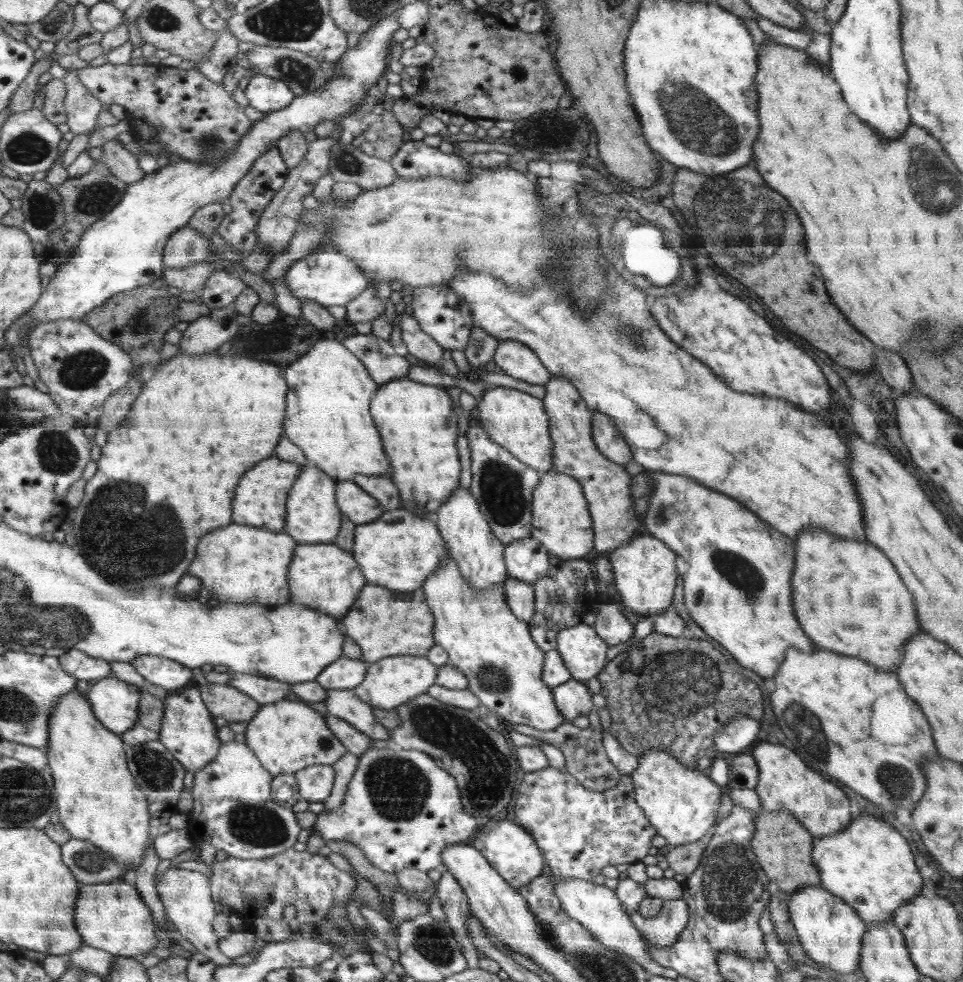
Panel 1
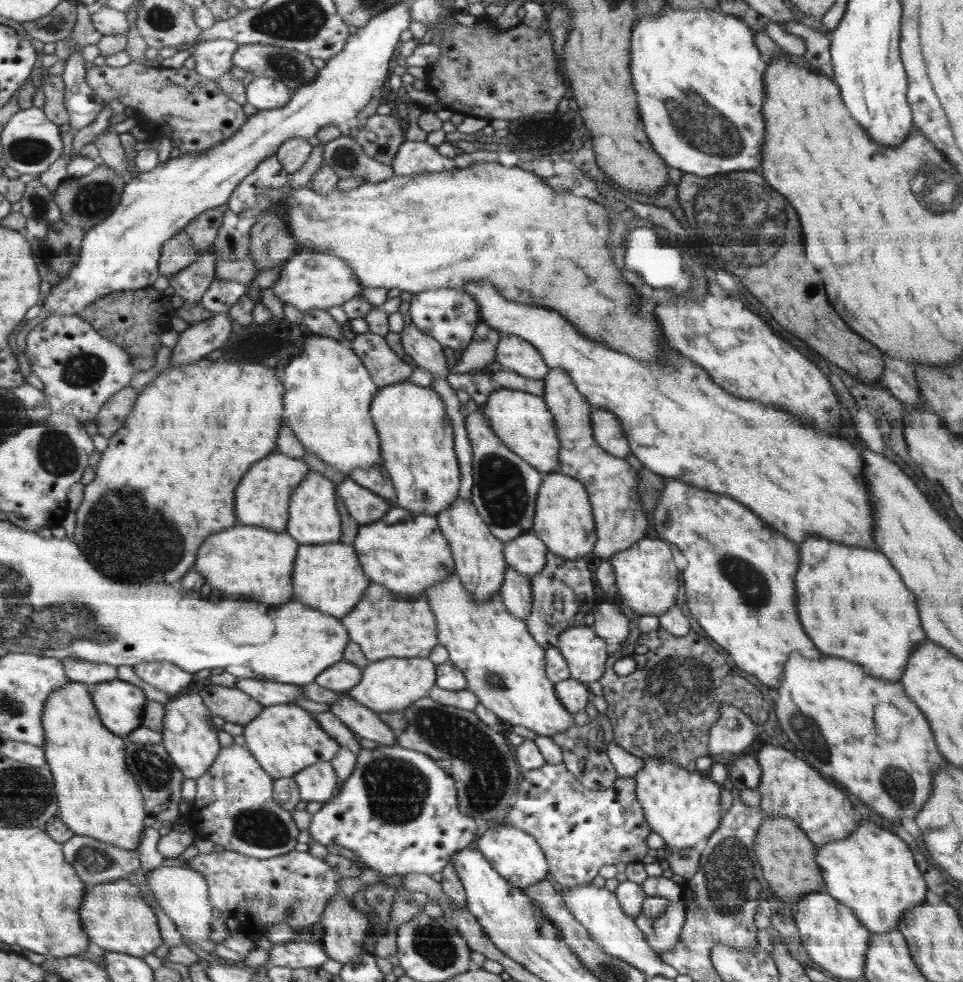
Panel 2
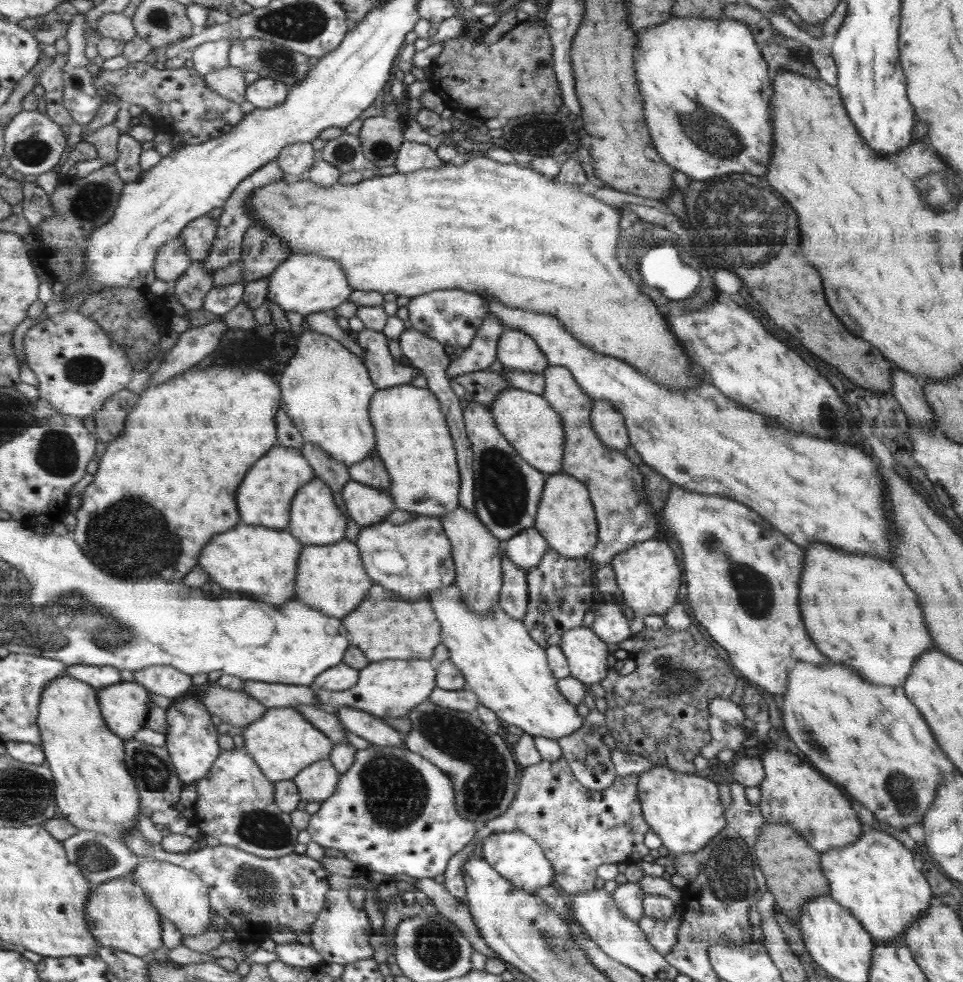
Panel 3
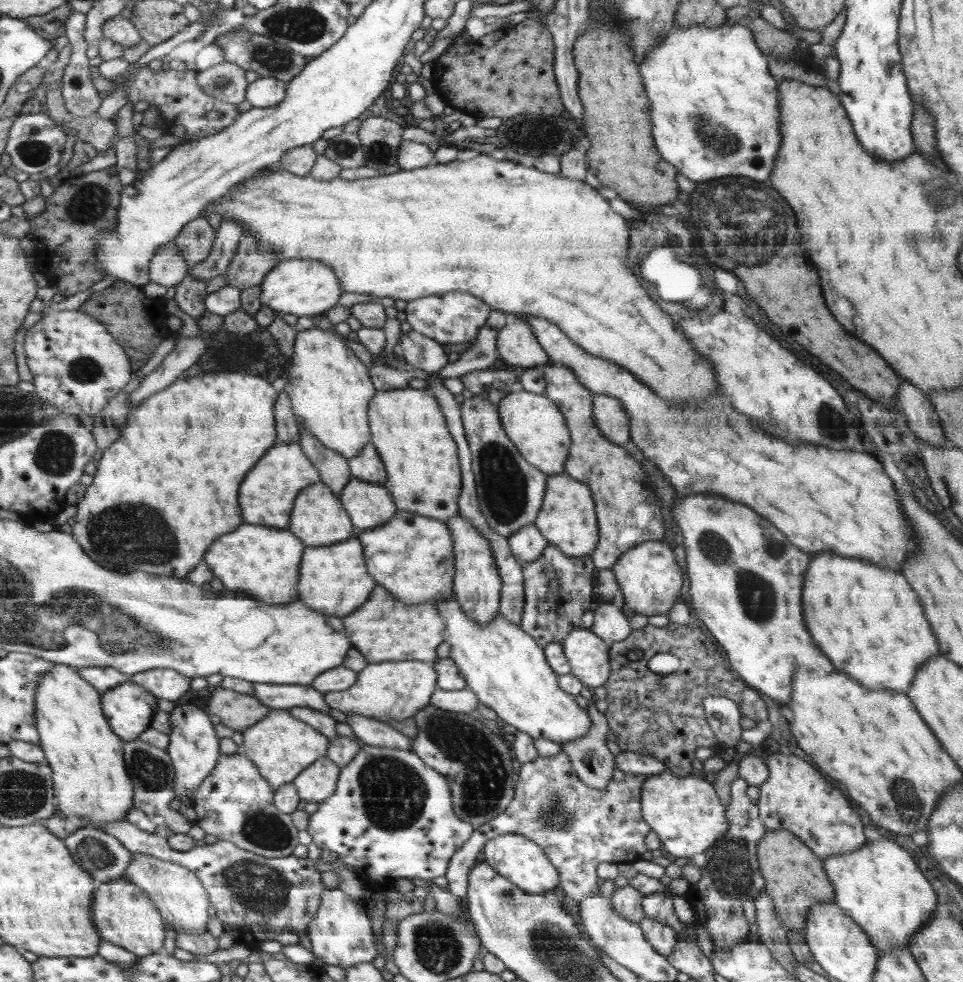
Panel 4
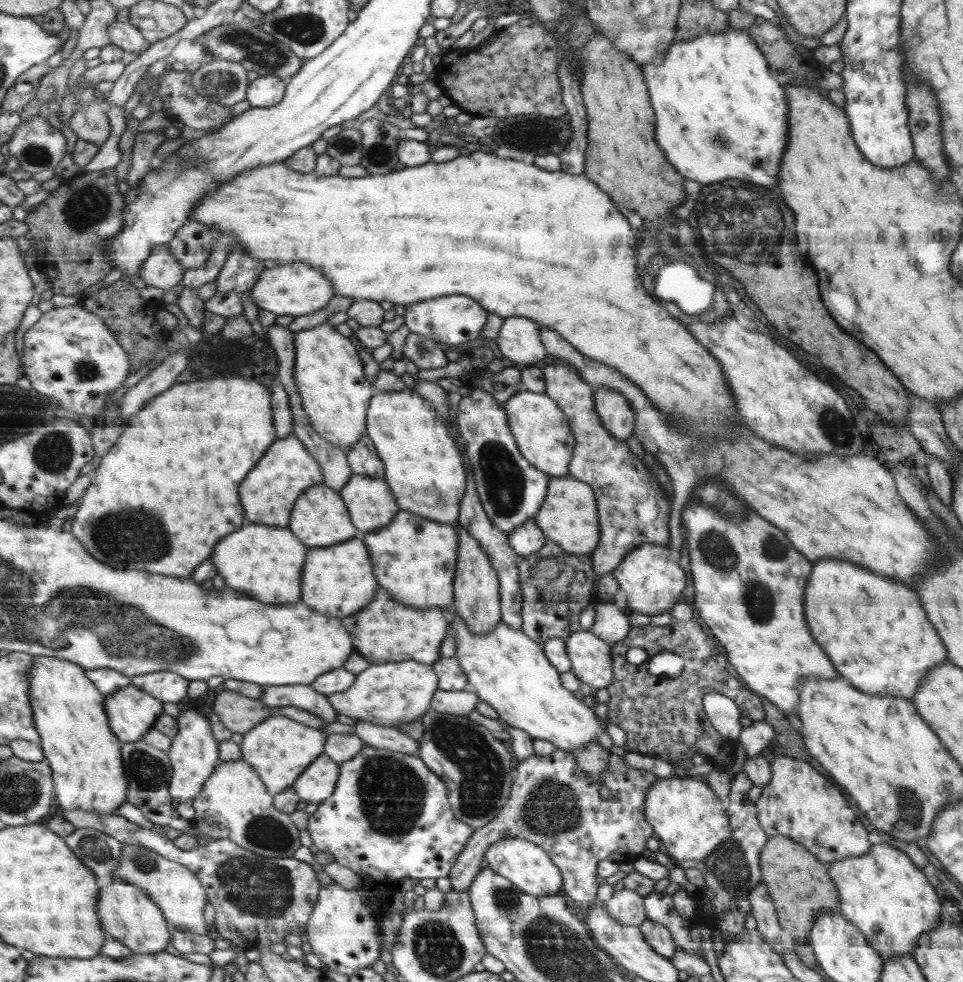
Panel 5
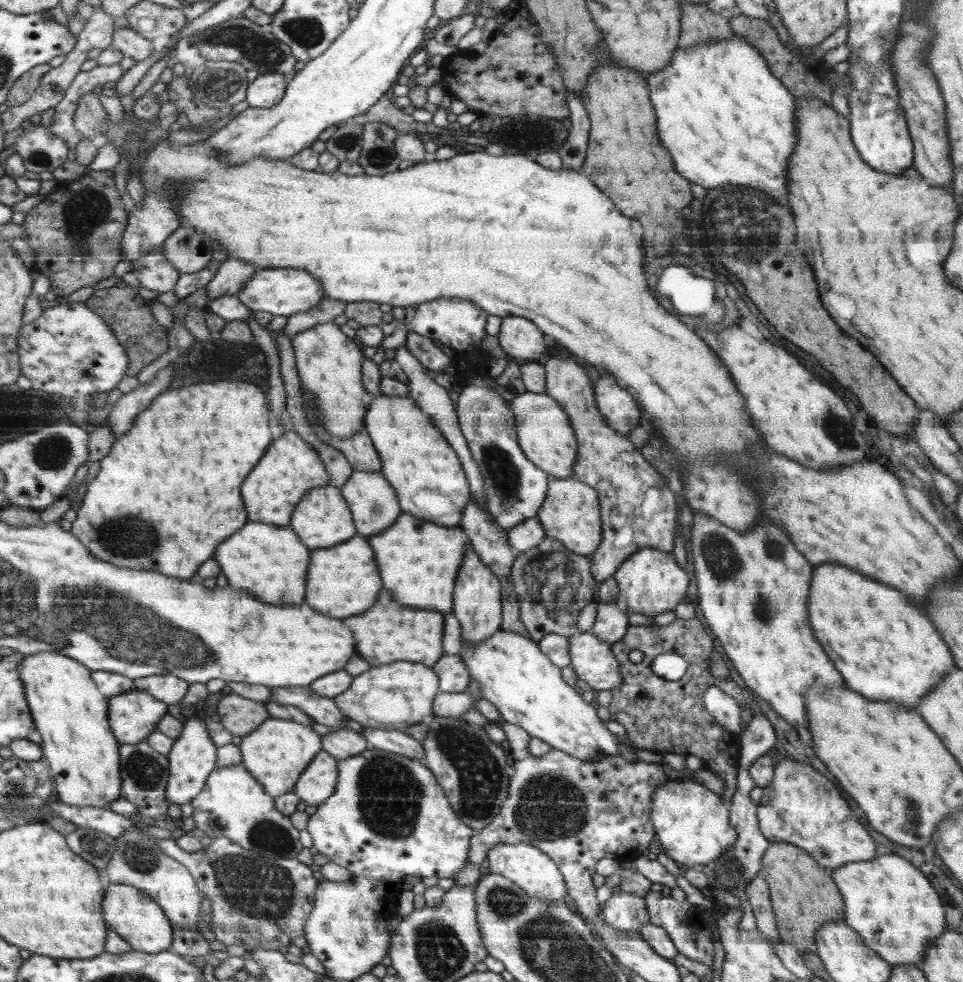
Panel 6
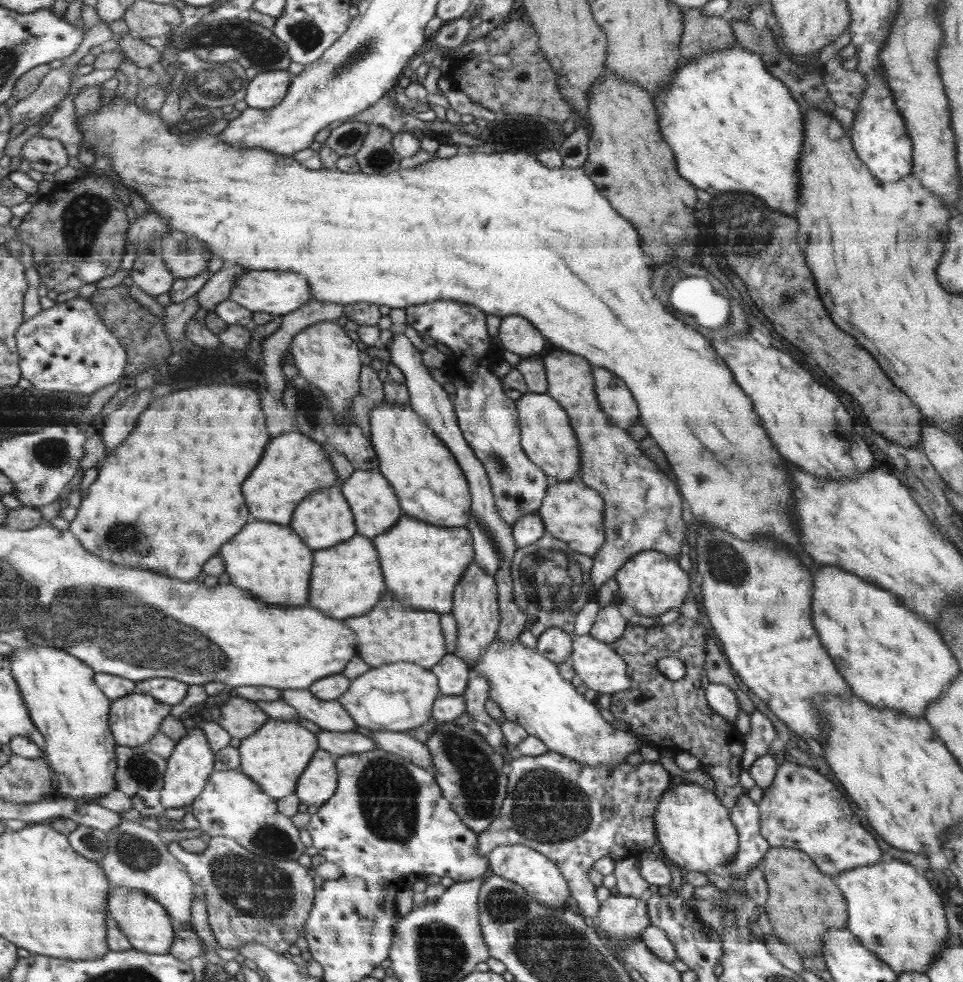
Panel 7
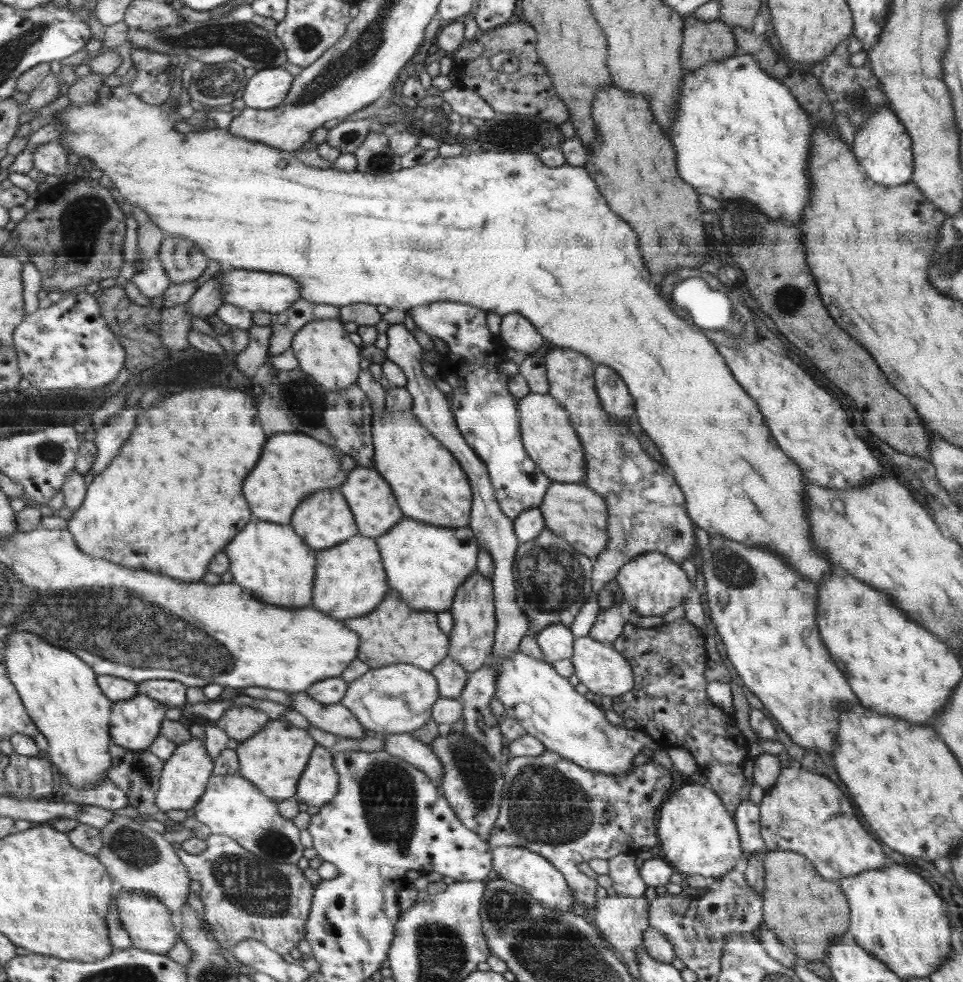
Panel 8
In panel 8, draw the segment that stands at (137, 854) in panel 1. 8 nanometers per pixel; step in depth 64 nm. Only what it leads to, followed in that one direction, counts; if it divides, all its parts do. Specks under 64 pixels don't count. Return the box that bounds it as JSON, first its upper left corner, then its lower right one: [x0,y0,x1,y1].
[2,631,116,791]

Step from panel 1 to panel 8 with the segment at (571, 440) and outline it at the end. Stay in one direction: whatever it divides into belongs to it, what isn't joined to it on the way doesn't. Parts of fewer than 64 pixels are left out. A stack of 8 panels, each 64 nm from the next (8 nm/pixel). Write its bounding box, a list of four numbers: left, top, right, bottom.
[545,347,694,594]

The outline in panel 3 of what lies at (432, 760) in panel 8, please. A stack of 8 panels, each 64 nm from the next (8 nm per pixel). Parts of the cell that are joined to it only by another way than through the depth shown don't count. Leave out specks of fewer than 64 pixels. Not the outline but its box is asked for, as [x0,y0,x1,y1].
[337,707,405,747]

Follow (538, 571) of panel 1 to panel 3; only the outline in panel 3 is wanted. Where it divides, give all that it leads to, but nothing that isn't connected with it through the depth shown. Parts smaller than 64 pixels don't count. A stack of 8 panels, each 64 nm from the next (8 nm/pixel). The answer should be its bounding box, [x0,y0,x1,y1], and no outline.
[503,527,549,571]

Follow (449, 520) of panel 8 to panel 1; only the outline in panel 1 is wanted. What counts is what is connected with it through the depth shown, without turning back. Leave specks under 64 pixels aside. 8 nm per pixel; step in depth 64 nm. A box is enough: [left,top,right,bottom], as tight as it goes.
[370,376,462,513]

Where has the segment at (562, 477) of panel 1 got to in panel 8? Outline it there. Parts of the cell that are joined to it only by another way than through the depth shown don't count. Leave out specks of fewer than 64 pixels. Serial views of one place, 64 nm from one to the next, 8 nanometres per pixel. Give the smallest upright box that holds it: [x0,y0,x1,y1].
[539,482,610,559]

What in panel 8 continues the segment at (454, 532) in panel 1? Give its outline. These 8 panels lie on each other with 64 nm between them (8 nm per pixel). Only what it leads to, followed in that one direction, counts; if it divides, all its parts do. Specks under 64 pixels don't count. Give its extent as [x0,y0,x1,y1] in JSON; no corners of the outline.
[450,570,498,674]

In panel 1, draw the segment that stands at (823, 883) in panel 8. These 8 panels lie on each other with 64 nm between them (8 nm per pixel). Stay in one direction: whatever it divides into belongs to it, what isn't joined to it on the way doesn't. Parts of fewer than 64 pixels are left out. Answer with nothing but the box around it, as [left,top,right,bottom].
[751,807,821,896]

